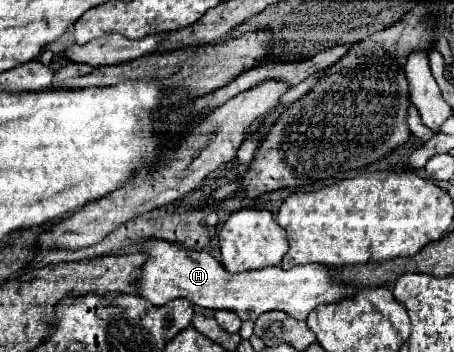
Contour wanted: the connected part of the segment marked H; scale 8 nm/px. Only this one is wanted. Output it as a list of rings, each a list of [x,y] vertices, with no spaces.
[[[148,237],[148,241],[140,241],[136,247],[144,255],[148,255],[148,259],[140,267],[134,287],[138,295],[152,305],[166,305],[172,299],[184,297],[192,301],[192,305],[200,305],[206,309],[236,311],[242,321],[256,321],[262,313],[274,309],[284,311],[294,319],[306,319],[318,303],[340,301],[342,297],[350,297],[354,293],[332,281],[324,265],[300,265],[286,271],[282,267],[264,267],[232,275],[210,253],[194,251],[180,243]]]

